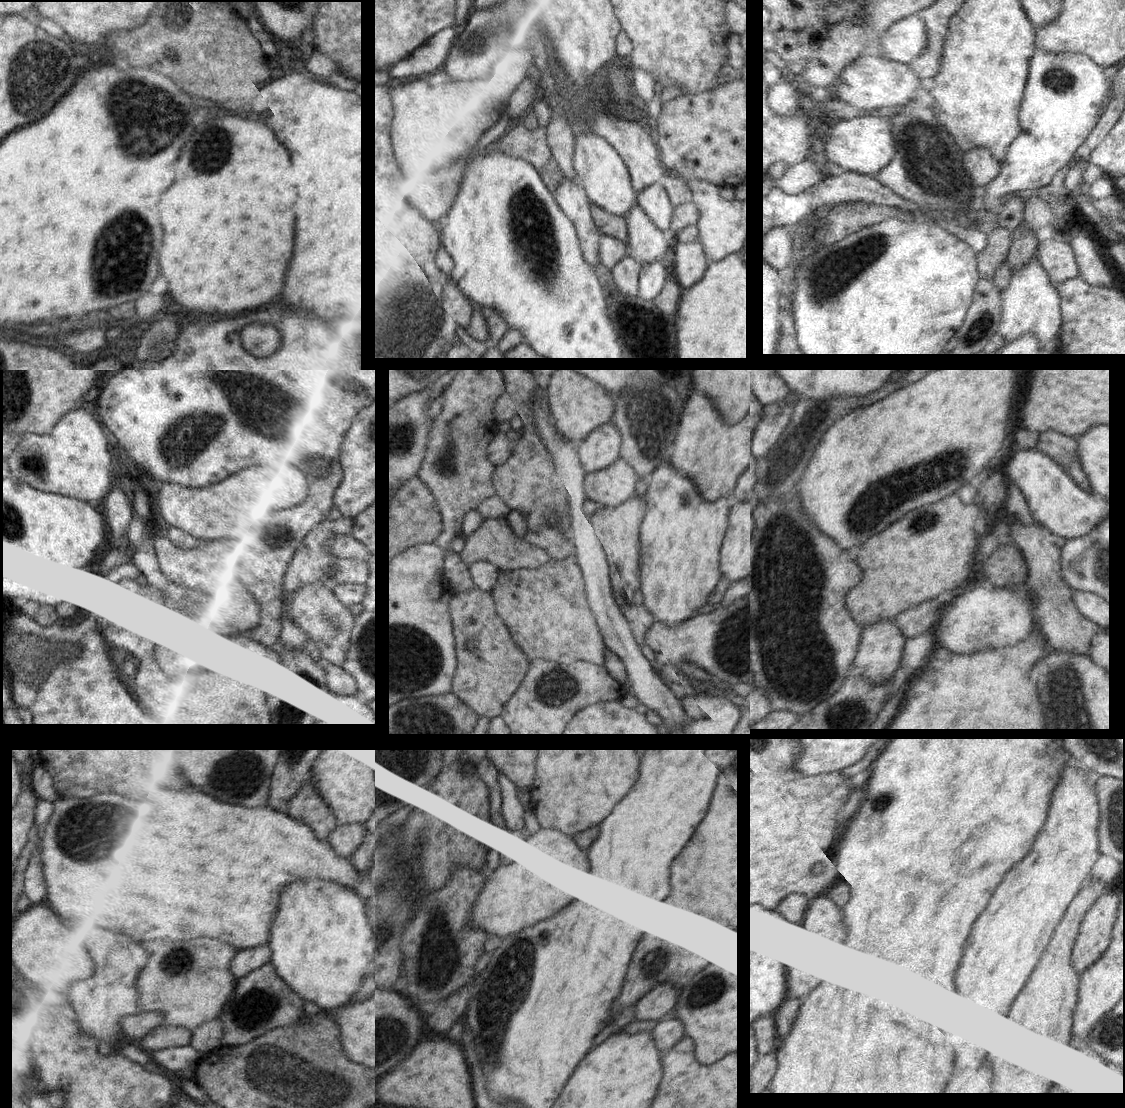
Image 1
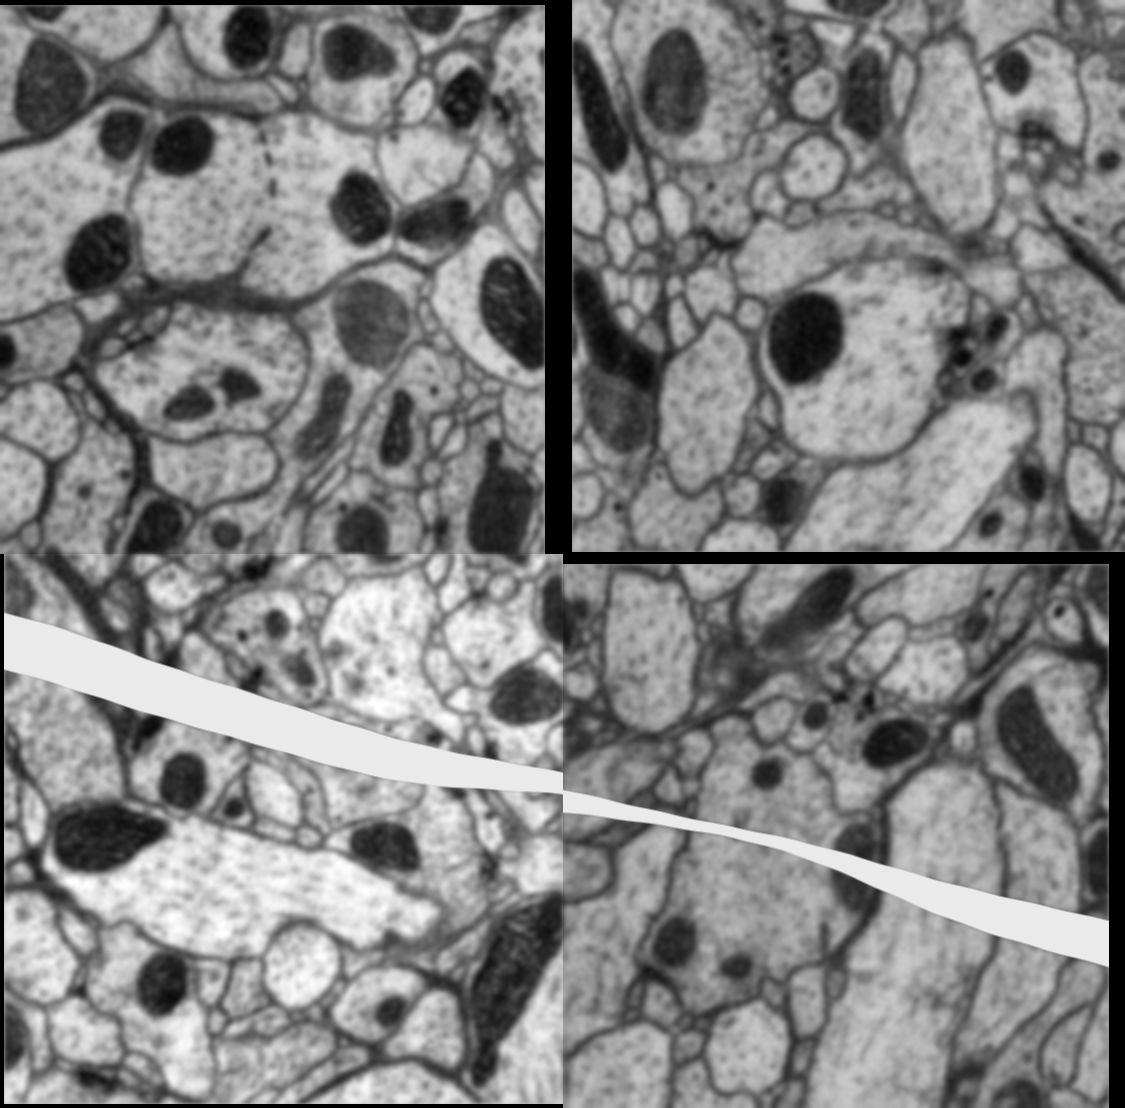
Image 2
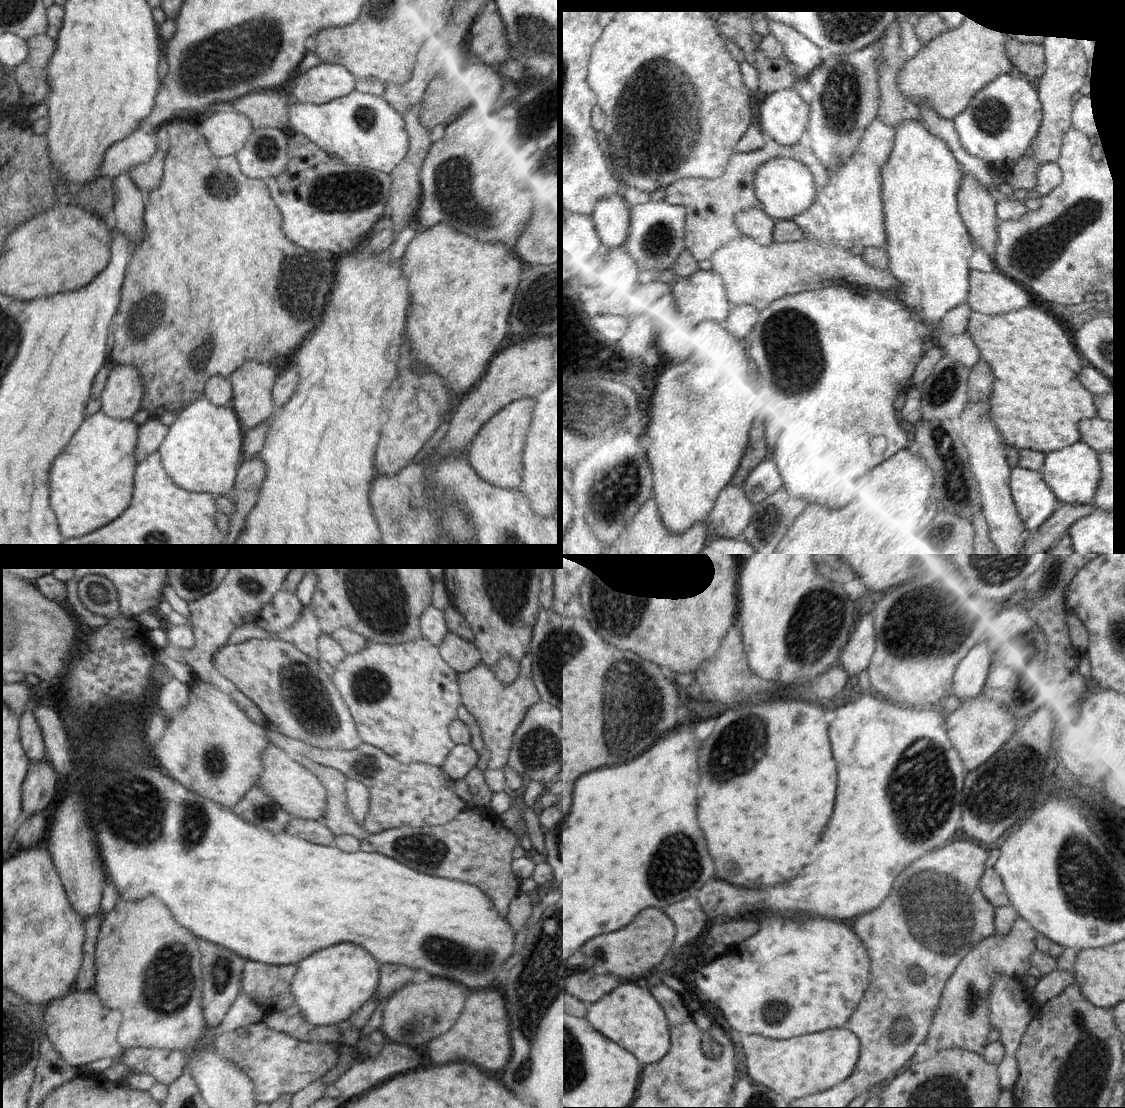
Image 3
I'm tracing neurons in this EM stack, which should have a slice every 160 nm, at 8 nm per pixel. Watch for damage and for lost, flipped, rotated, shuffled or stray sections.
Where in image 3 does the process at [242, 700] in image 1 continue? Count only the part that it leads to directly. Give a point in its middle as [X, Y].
[215, 749]

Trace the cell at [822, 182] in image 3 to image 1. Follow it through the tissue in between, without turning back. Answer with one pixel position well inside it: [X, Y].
[712, 139]

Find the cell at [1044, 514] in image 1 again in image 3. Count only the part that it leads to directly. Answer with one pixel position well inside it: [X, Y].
[1037, 503]

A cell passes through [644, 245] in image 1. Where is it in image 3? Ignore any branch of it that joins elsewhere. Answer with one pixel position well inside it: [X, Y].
[575, 243]

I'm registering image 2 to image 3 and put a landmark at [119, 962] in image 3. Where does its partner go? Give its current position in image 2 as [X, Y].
[106, 973]

